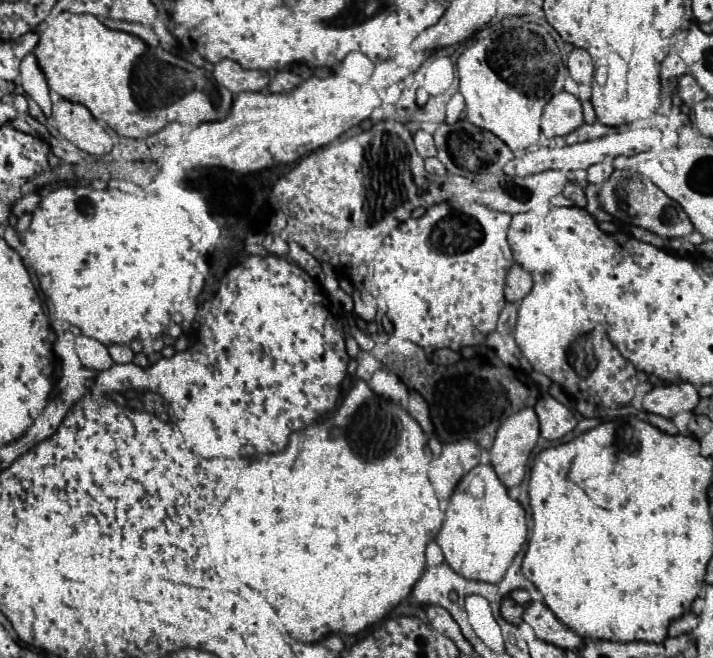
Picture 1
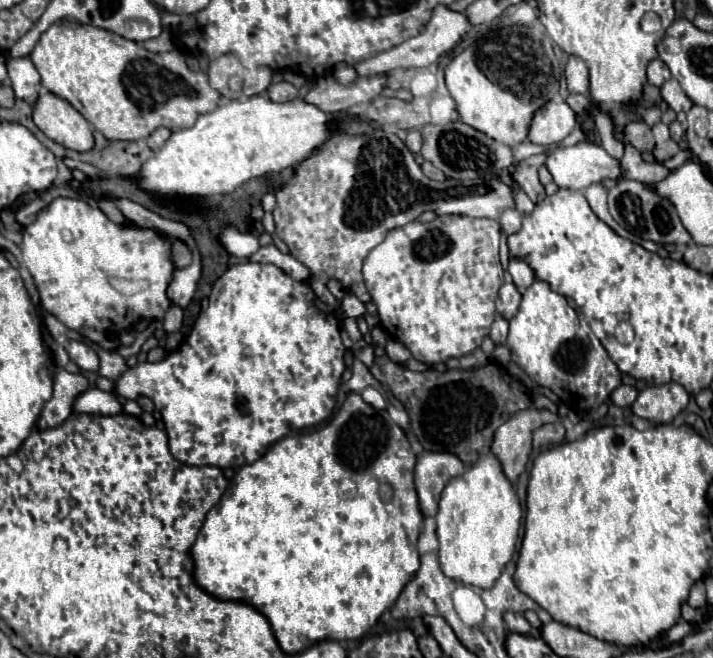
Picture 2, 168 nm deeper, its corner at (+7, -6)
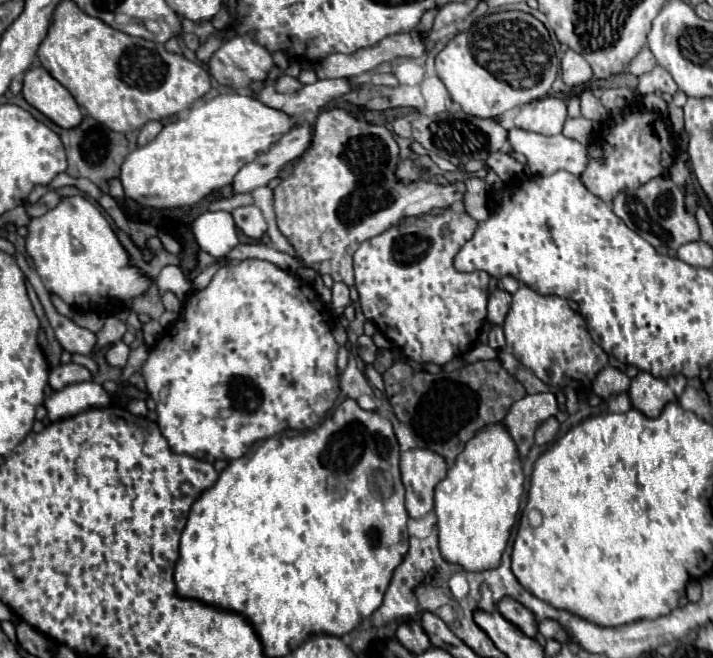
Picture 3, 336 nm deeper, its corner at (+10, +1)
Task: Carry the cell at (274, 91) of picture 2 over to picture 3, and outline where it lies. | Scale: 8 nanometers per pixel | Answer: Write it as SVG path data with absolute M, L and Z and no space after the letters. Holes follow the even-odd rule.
M280 75L280 77L276 79L276 91L278 91L278 93L294 93L294 91L298 91L298 89L302 89L302 83L300 83L298 79L294 79L294 77Z

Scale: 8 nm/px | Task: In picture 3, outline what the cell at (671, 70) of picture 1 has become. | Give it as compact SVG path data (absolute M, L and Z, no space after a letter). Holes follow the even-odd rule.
M644 47L644 49L642 49L642 51L640 51L636 57L634 57L634 61L630 63L628 71L640 77L640 75L644 75L644 73L650 73L654 67L656 67L654 55L650 53L650 49L648 49L648 47Z

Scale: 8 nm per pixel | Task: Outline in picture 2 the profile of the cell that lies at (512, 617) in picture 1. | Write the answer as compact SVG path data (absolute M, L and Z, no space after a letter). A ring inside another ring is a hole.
M507 612L503 618L505 618L505 624L509 626L511 632L517 632L517 634L531 634L533 632L531 624L519 612Z

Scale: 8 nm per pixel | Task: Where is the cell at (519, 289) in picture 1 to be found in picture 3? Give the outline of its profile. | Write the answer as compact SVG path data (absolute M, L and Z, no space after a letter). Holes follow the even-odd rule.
M496 289L488 301L488 321L502 325L506 313L510 309L510 301L512 301L512 295L508 291Z

